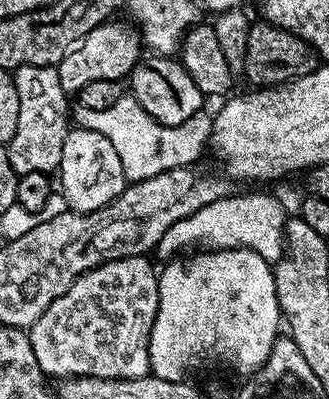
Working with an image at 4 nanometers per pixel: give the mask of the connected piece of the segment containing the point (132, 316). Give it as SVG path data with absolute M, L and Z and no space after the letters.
M139 255L104 256L102 260L93 260L74 274L71 282L47 302L34 320L24 325L27 346L31 346L38 369L65 369L103 376L135 375L144 369L145 339L159 298L158 269L152 268L145 259Z

